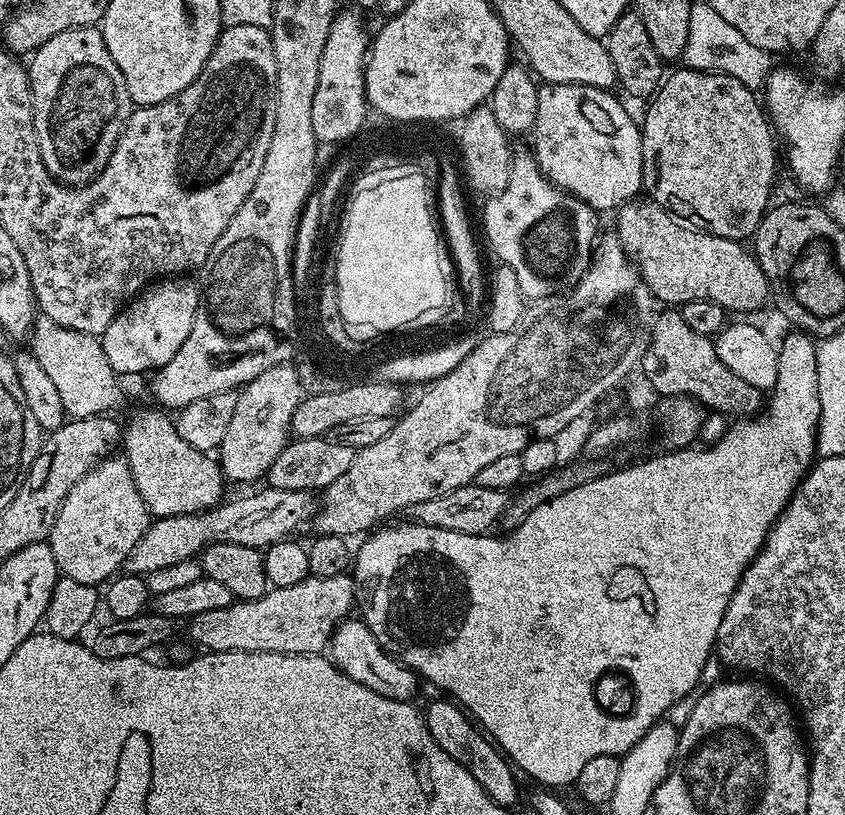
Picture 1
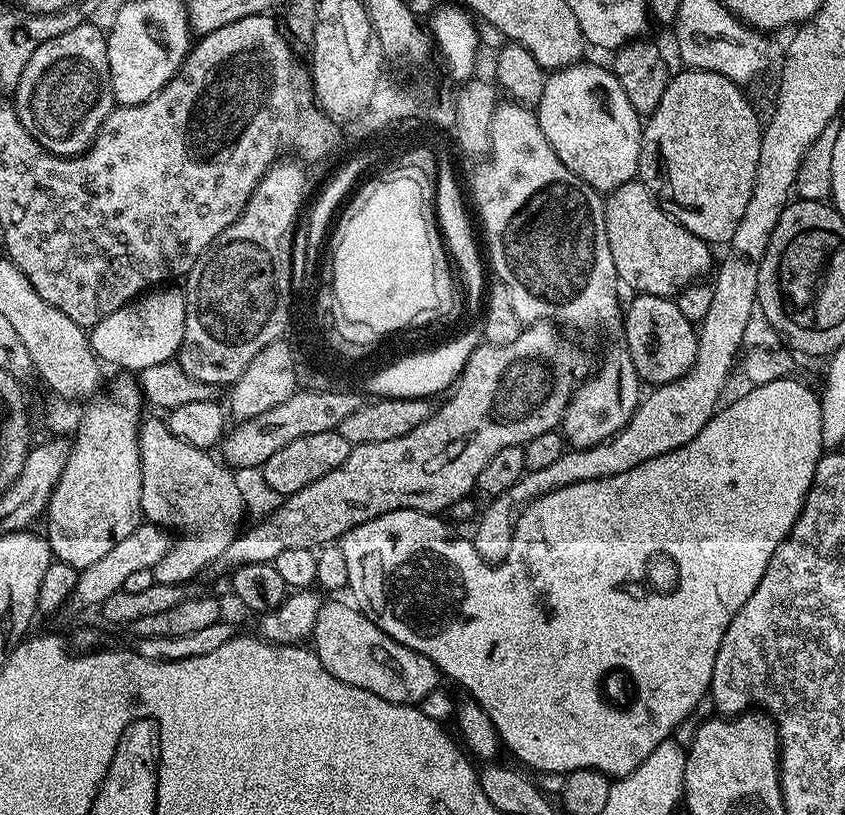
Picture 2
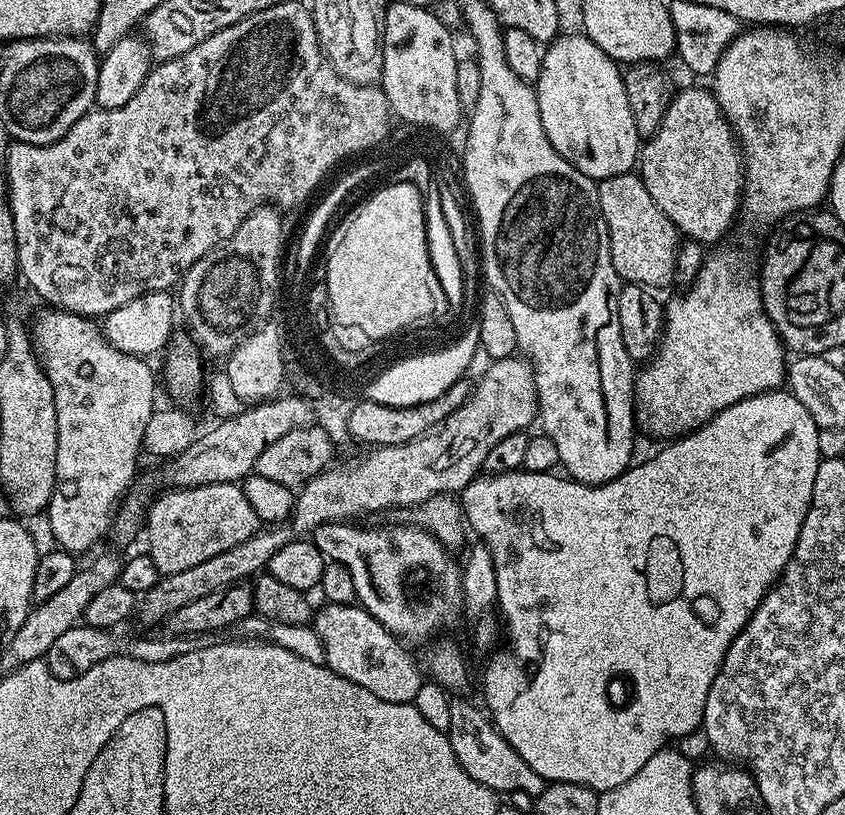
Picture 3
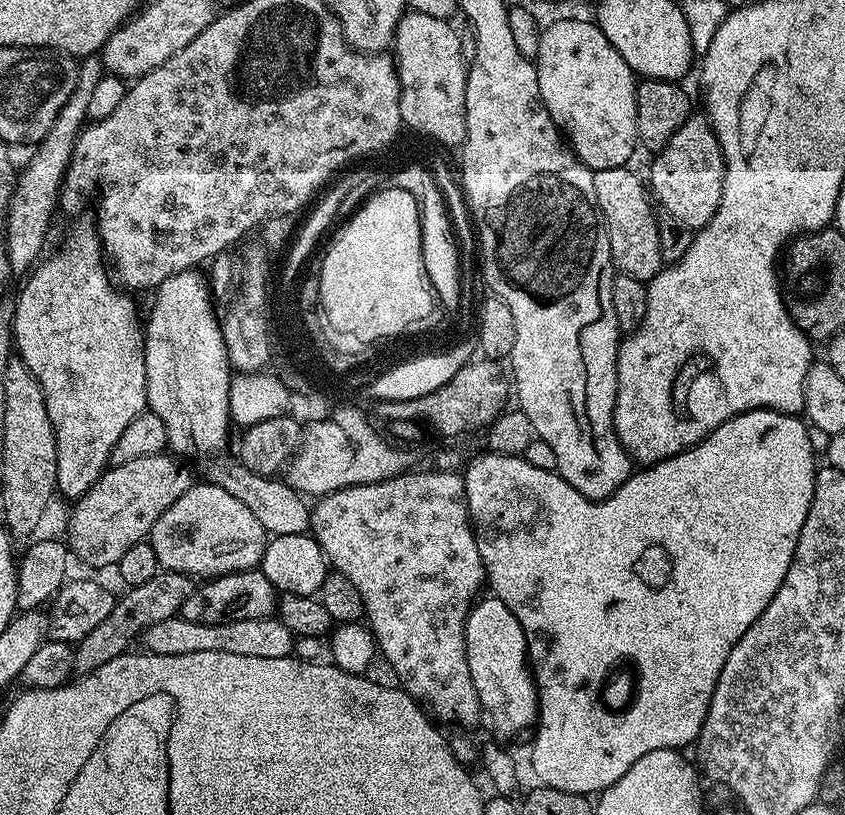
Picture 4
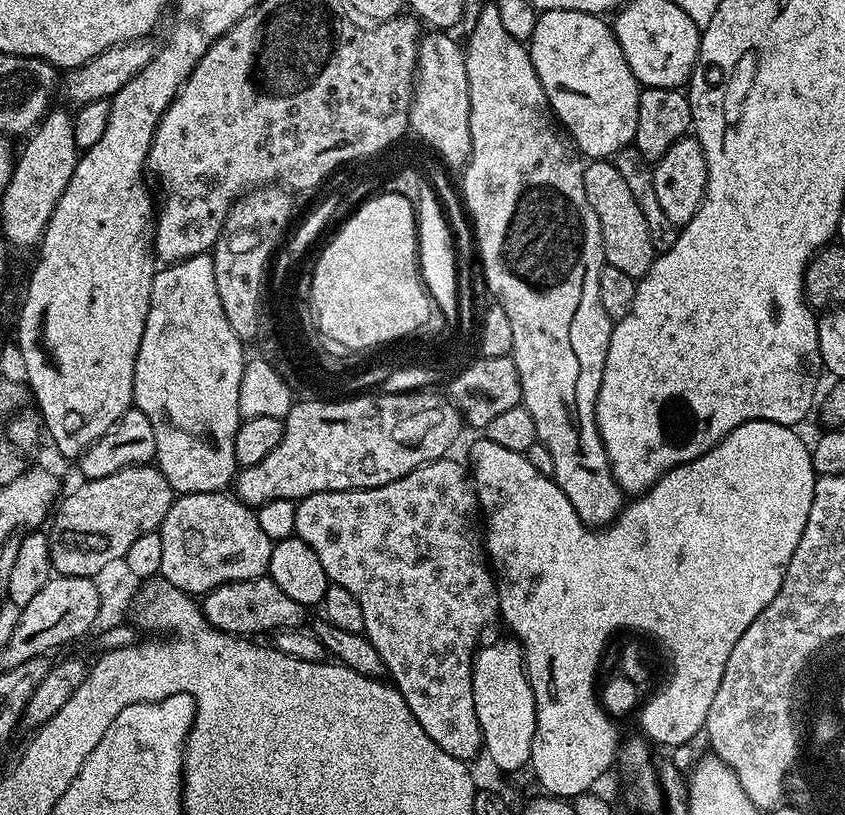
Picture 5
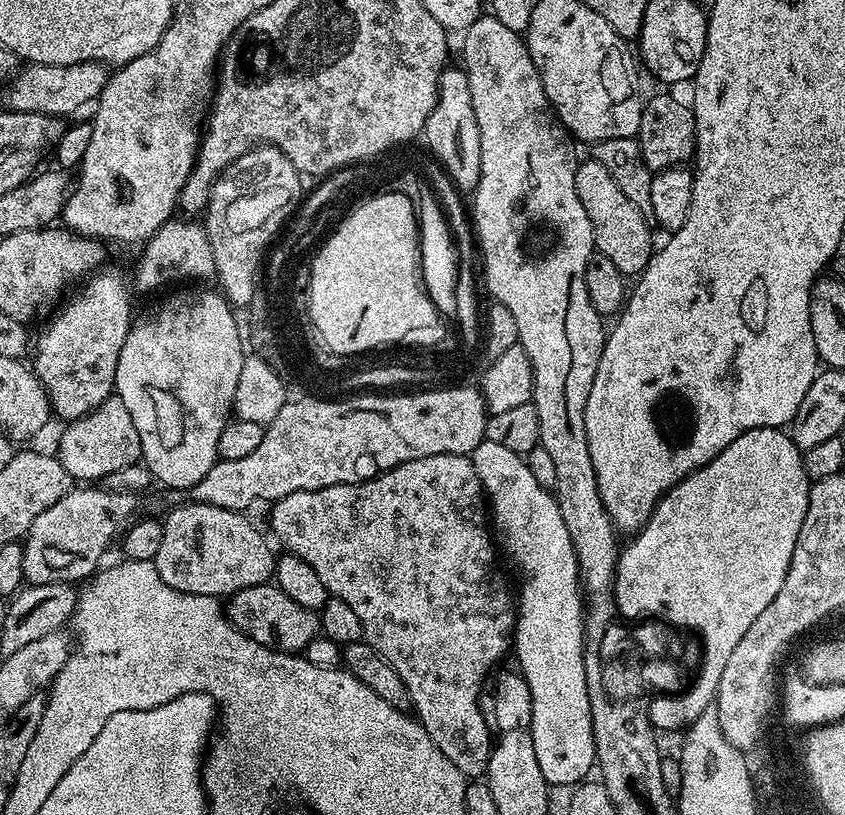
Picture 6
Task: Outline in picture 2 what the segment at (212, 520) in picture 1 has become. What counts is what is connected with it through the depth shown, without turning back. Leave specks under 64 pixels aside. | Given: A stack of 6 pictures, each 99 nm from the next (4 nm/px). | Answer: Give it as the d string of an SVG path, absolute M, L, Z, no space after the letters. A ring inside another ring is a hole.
M142 522L135 528L133 534L122 538L105 557L98 558L93 565L79 571L78 582L75 583L70 597L70 608L80 612L94 606L101 607L110 595L123 591L128 575L134 574L135 571L152 569L169 553L173 543L173 537L167 529L156 524Z

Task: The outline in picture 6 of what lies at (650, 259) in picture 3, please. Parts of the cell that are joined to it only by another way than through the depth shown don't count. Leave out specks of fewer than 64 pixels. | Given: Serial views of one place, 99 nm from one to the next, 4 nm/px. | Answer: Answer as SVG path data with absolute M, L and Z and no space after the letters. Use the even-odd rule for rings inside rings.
M591 158L581 159L576 166L574 186L578 190L578 199L586 208L586 218L592 223L594 248L599 255L610 258L614 266L618 266L625 278L639 277L654 255L652 236L648 233L649 221L640 213L638 206L618 190L618 182L610 178L610 173L602 162Z

